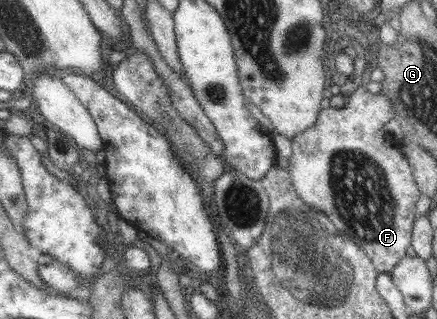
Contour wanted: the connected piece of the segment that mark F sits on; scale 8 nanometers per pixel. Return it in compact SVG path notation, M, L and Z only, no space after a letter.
M359 86L346 98L346 106L321 109L315 123L290 140L292 152L286 169L299 200L325 213L341 233L362 247L378 273L389 273L410 248L415 202L420 196L412 167L399 148L400 139L383 130L385 123L394 116L389 99L368 93Z

